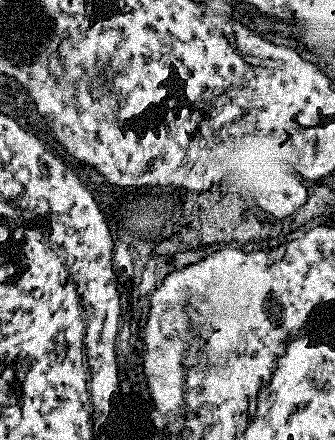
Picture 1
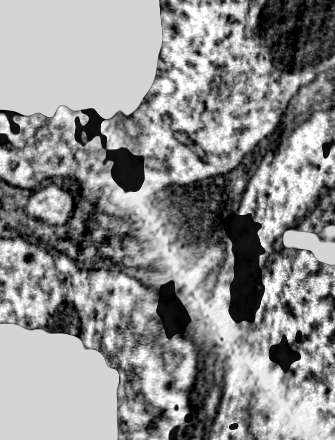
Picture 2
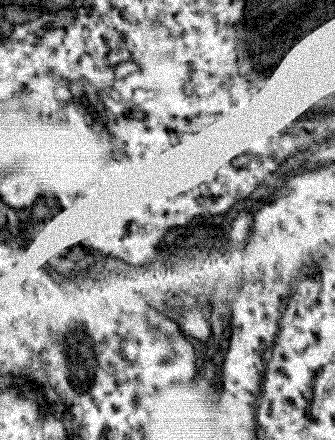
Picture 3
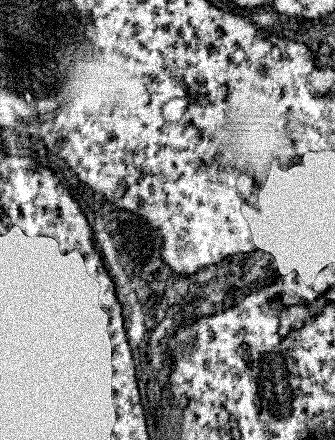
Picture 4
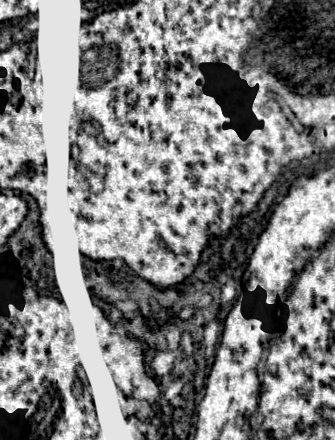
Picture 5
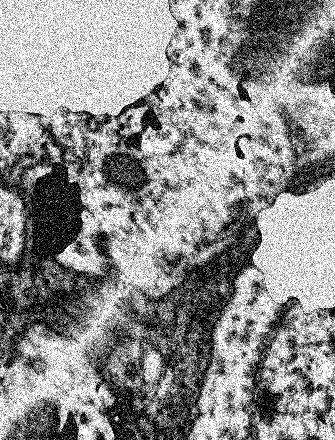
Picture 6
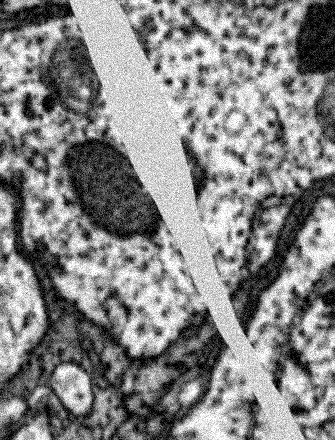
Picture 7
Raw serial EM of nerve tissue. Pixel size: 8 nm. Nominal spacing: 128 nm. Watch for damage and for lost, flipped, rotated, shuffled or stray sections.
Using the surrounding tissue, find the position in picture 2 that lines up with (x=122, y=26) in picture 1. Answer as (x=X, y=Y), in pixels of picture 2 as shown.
(x=213, y=39)

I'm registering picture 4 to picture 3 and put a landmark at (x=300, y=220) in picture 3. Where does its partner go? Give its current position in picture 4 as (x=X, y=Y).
(x=34, y=195)

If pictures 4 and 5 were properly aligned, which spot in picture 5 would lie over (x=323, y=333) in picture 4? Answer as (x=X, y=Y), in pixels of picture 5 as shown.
(x=3, y=335)

